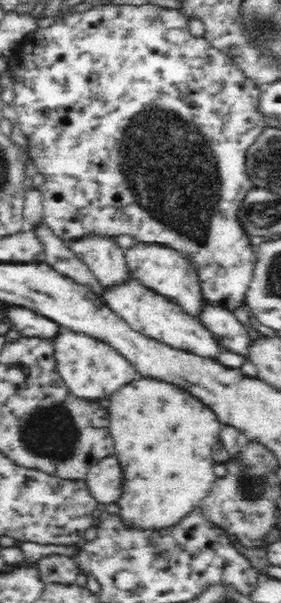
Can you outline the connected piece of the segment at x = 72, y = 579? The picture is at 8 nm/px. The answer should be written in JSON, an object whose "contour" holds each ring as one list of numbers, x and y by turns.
{"contour":[[48,555,39,561,40,575,45,585,57,583,74,585,79,575,78,565,72,557,65,555]]}

